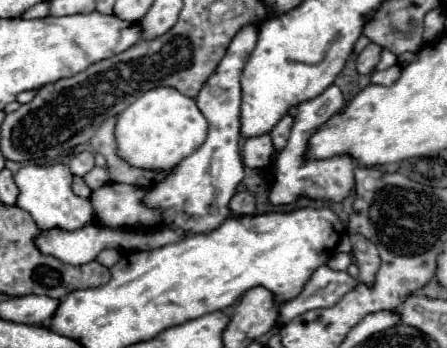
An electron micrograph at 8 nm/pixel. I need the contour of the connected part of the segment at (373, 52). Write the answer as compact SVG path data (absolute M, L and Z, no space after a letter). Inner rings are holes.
M370 42L370 44L364 48L364 52L358 56L358 60L356 60L358 72L360 72L360 74L370 74L370 72L374 70L374 66L378 64L378 60L380 60L380 52L382 52L382 48L380 48L378 44Z

